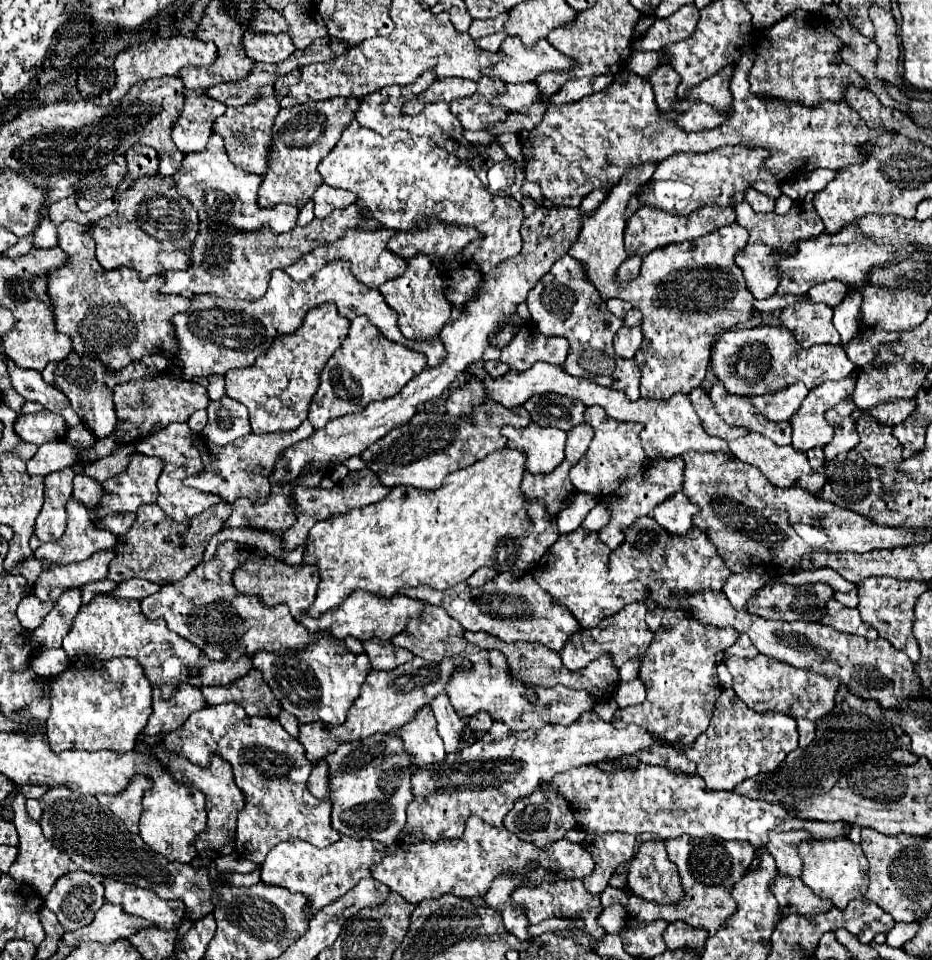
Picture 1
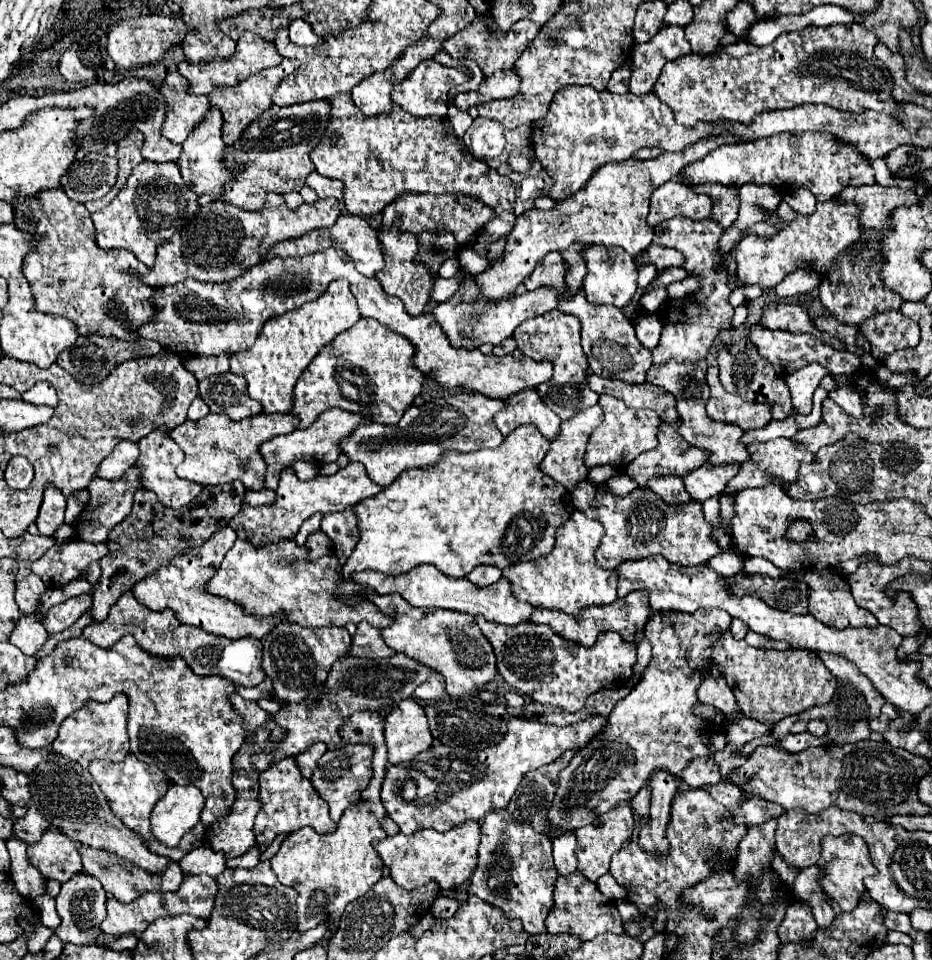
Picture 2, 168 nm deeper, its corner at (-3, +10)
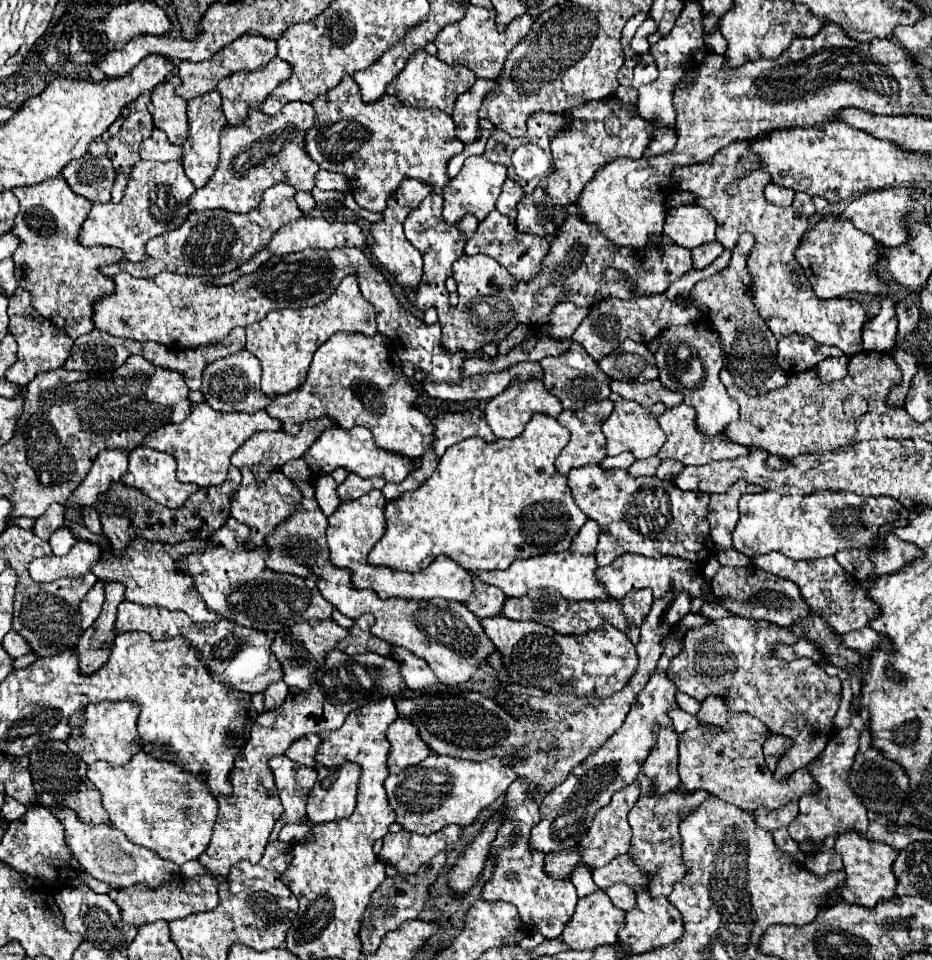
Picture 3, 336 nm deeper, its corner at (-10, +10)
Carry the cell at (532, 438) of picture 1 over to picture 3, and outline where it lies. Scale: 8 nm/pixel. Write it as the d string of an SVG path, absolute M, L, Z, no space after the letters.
M531 379L531 381L525 381L525 383L523 381L511 381L511 385L503 393L499 393L499 397L495 397L487 403L485 419L491 427L491 431L495 433L495 437L513 439L513 437L521 435L523 427L527 425L527 421L531 419L533 413L545 413L545 415L557 417L561 411L563 411L561 401L543 387L541 379Z

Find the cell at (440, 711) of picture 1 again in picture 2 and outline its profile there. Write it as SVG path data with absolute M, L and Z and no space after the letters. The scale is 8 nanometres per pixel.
M434 673L426 683L422 683L416 691L414 691L414 697L420 699L420 701L438 701L446 695L446 689L444 689L444 677L440 677L440 673Z

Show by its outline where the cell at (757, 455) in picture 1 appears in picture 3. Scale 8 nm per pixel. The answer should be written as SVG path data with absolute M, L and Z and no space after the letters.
M739 479L735 485L731 485L731 489L727 493L711 495L707 521L711 527L711 539L715 541L715 545L719 545L723 549L733 547L731 533L733 533L740 517L739 509L737 509L739 499L745 493L757 493L757 491L763 491L763 488L760 485Z

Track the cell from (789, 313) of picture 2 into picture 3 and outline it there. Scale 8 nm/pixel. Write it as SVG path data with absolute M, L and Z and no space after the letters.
M735 141L727 145L727 149L715 153L711 161L675 167L671 175L671 191L687 191L699 197L699 205L715 217L715 235L727 249L733 249L737 237L745 231L755 237L747 269L755 281L755 309L775 337L793 333L809 335L821 345L839 347L847 357L863 351L861 327L867 321L865 309L851 297L819 299L813 293L803 267L793 257L793 251L809 229L809 215L793 207L779 209L763 197L763 189L771 183L771 177L759 169L759 161L749 153L749 145L749 141Z

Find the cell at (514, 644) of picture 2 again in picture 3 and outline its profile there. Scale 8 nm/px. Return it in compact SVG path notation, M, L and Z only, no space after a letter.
M503 615L481 621L485 635L503 653L505 671L511 681L533 685L547 693L575 693L577 697L611 697L627 685L637 669L637 653L631 639L611 625L603 625L587 635L559 635L551 627L535 621L513 621Z

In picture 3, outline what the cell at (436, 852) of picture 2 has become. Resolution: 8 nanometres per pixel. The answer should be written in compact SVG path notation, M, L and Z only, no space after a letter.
M449 825L429 837L407 831L387 833L387 837L383 839L383 849L379 851L379 861L389 863L399 873L417 873L417 869L425 865L433 855L447 847L453 847L459 839L459 825Z

